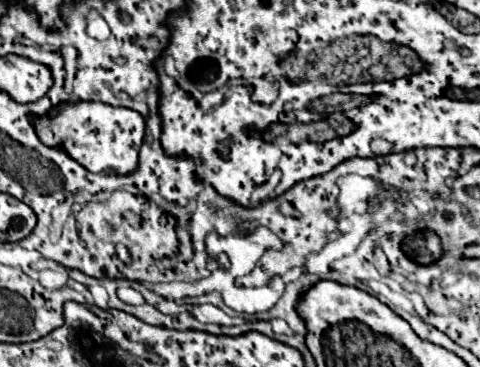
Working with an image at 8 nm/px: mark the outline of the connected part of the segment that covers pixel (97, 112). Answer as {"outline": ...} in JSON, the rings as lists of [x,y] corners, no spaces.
{"outline":[[[60,102],[48,114],[34,118],[32,126],[36,126],[36,134],[46,146],[62,148],[72,160],[80,162],[80,166],[90,172],[110,168],[116,174],[130,174],[138,166],[138,150],[146,124],[138,112],[128,108],[104,102]]]}

